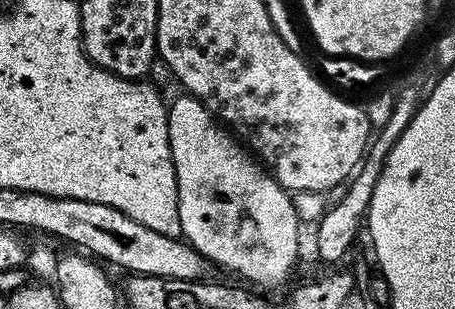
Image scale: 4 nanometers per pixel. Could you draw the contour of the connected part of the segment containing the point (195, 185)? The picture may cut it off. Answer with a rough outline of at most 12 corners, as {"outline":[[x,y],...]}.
{"outline":[[170,100],[182,238],[285,286],[291,195],[203,102]]}

